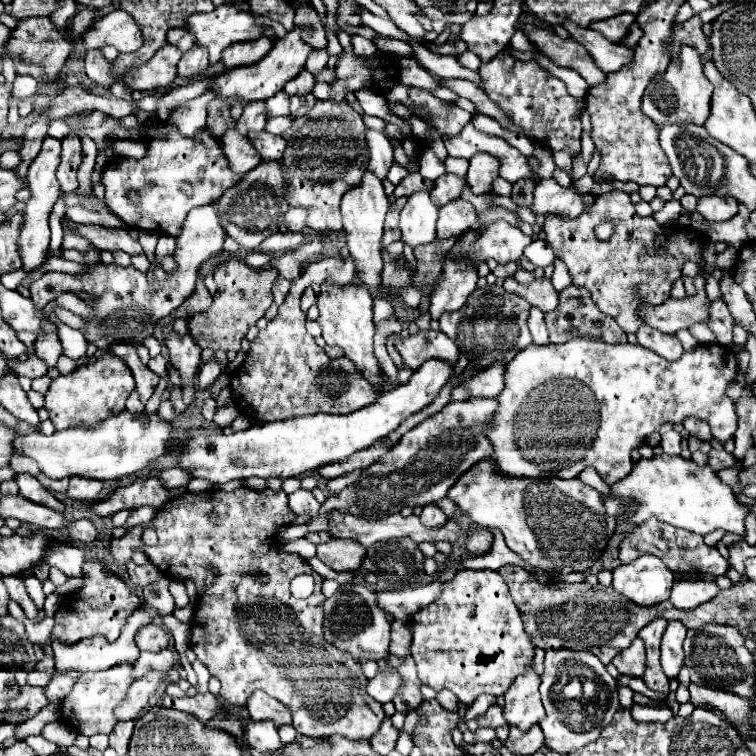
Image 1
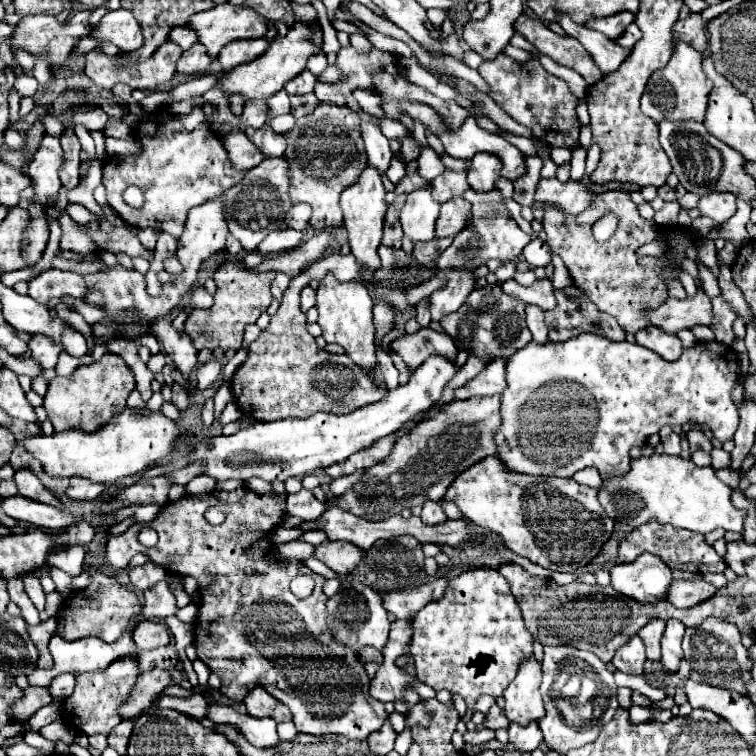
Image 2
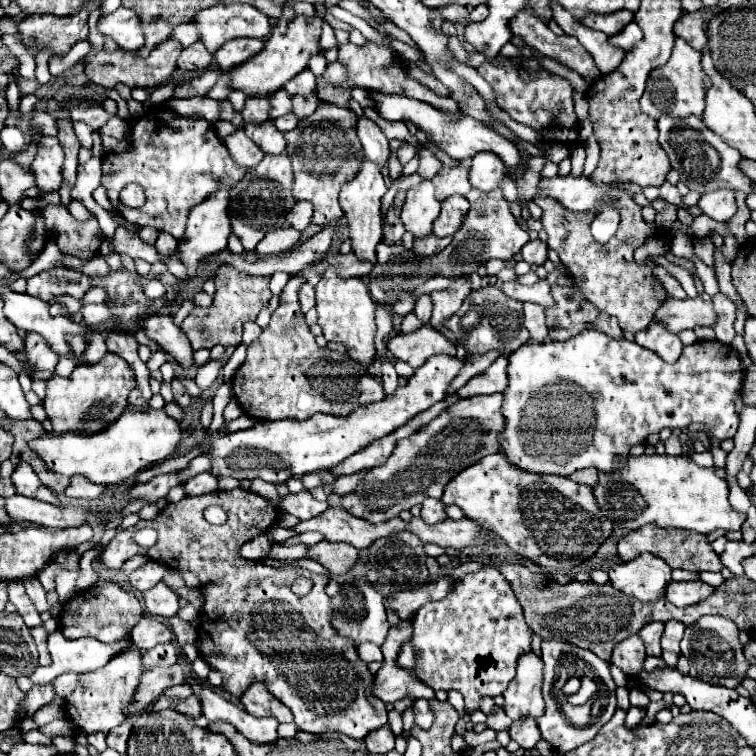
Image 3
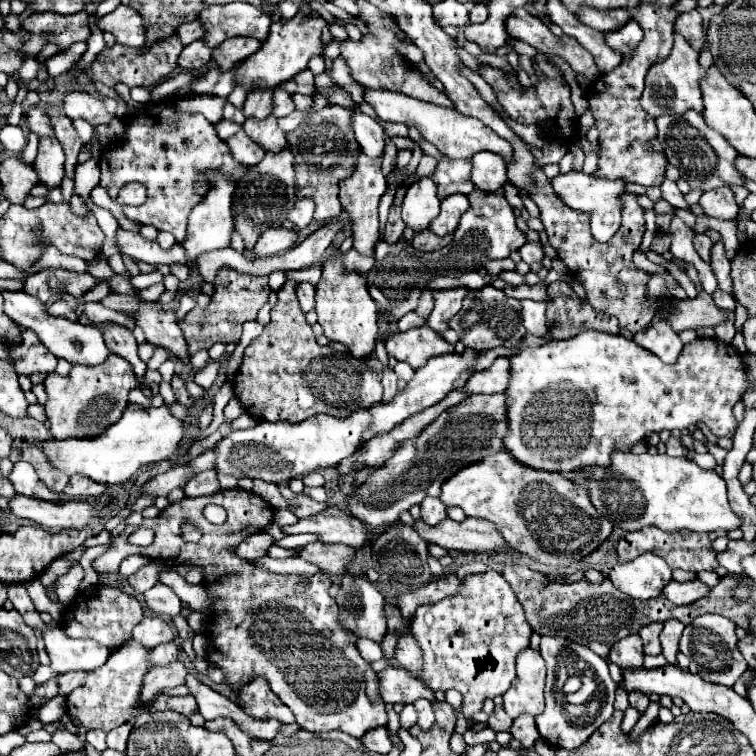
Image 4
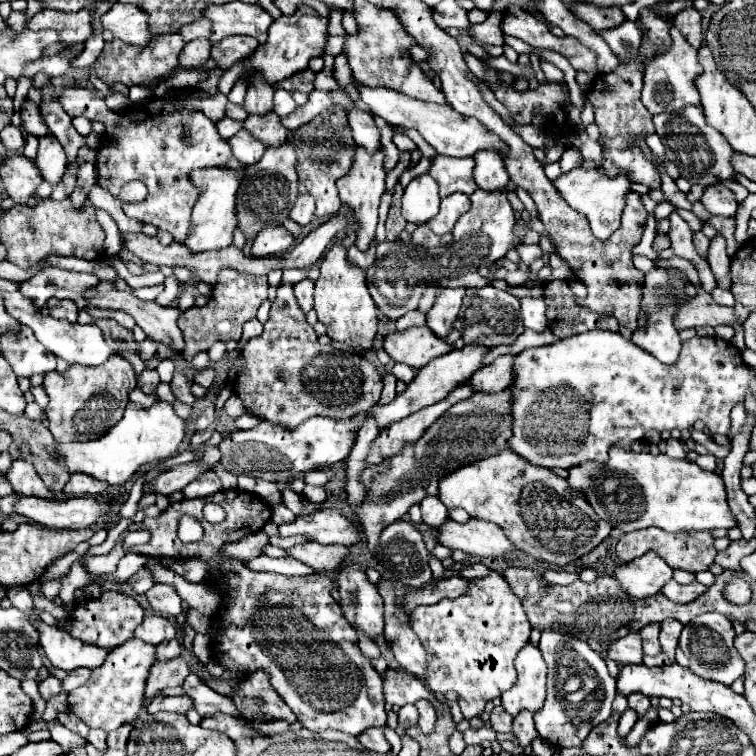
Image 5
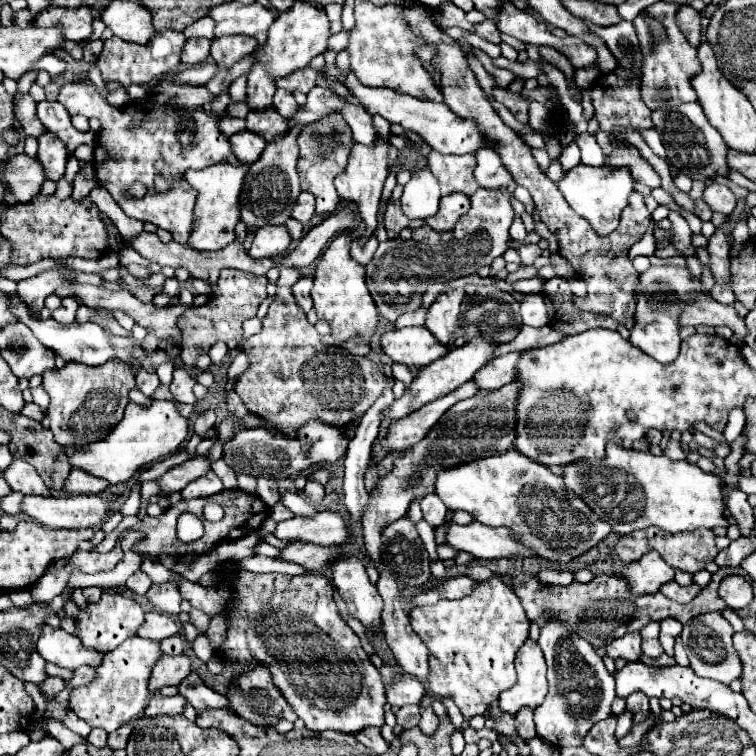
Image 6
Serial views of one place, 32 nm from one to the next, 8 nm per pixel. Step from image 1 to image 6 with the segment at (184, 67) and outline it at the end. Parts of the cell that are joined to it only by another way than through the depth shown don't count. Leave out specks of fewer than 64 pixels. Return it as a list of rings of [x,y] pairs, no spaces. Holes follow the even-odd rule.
[[[190,38],[184,44],[180,60],[182,64],[196,66],[196,64],[204,64],[208,56],[210,56],[210,40],[208,38]]]

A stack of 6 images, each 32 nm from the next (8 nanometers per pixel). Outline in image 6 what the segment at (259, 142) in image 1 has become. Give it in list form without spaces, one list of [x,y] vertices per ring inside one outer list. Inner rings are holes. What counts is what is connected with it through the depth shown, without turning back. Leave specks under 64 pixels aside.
[[[268,108],[268,112],[250,112],[246,116],[246,130],[260,134],[266,142],[274,142],[274,138],[288,132],[288,126],[274,108]]]

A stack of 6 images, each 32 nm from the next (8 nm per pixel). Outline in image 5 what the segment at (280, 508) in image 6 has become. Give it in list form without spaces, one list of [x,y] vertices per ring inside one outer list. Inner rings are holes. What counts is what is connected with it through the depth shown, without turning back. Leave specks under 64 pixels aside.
[[[276,506],[276,508],[272,508],[272,520],[280,526],[280,524],[284,524],[284,522],[296,520],[296,516],[294,516],[290,510],[286,510],[286,506]]]

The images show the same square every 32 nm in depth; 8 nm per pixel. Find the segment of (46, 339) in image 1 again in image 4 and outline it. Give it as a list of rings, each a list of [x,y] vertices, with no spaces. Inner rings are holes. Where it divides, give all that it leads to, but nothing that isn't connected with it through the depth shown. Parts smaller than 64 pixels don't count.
[[[24,332],[22,344],[16,348],[8,348],[10,356],[14,358],[14,368],[18,374],[36,374],[36,372],[54,372],[56,368],[56,356],[44,348],[44,344],[38,340],[36,334]]]

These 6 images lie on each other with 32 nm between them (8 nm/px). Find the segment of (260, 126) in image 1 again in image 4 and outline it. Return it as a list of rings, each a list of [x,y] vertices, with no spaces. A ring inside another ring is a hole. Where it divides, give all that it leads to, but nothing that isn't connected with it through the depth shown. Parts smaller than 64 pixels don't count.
[[[256,90],[250,92],[244,102],[244,116],[246,118],[268,118],[272,112],[272,90]]]

